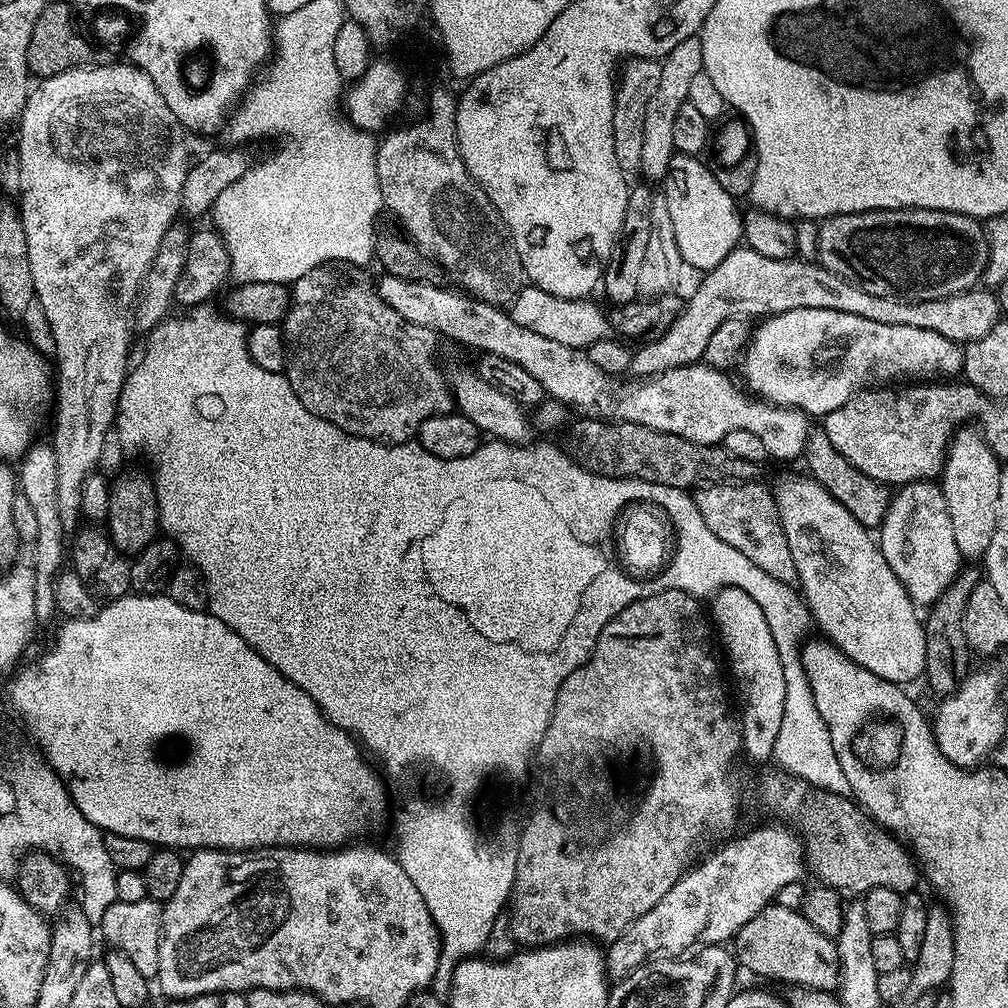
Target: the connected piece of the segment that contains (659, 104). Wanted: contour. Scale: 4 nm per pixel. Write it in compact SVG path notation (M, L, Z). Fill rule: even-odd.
M699 35L686 38L686 42L678 42L670 54L663 57L660 65L662 70L662 82L658 82L658 91L654 93L654 98L650 98L650 106L646 106L646 143L642 146L642 162L640 172L648 175L649 181L663 181L668 175L668 168L672 165L673 156L677 155L674 146L674 122L678 115L678 110L688 103L690 94L690 82L698 78L698 74L703 72L702 62L702 42Z

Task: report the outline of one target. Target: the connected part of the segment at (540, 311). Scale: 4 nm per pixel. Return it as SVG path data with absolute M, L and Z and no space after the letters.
M526 286L512 301L510 315L518 326L526 326L526 330L534 330L534 334L542 334L542 338L562 342L562 346L587 350L594 342L609 339L614 332L610 316L608 320L607 314L594 301L592 298L558 298L554 294L546 294L546 290L541 288Z

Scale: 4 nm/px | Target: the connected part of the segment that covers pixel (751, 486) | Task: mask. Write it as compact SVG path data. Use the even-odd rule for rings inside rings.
M760 482L709 484L695 489L694 499L706 526L710 526L712 533L722 538L726 546L742 550L742 554L746 554L754 566L762 566L770 578L778 578L783 584L797 583L794 554L790 554L786 530L782 530L782 518L771 487L763 488Z

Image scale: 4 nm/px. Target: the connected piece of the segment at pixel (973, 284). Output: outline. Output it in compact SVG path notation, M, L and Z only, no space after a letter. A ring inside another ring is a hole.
M879 208L873 212L851 212L841 216L827 217L819 225L818 234L818 263L826 270L838 274L842 278L851 280L866 294L878 294L879 296L895 296L898 300L933 300L934 298L946 298L957 296L960 292L967 292L975 289L981 283L986 262L988 261L988 237L983 223L966 214L947 212L946 210L926 210L925 208Z

